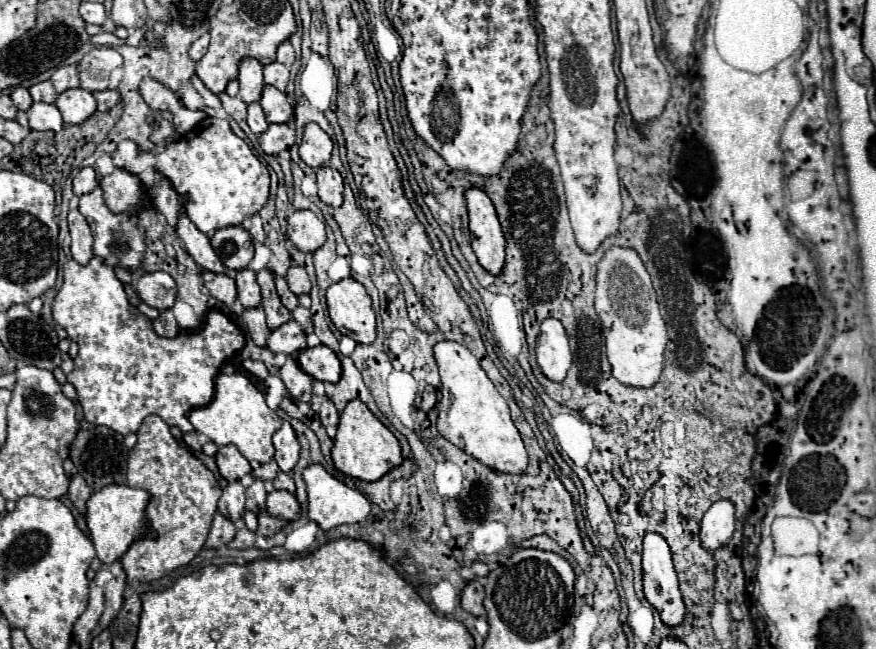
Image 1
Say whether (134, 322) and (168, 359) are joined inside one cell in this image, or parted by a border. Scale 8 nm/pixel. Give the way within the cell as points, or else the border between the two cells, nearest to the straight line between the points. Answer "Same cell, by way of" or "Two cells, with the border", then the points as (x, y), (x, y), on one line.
Same cell, by way of (133, 341), (166, 358)

